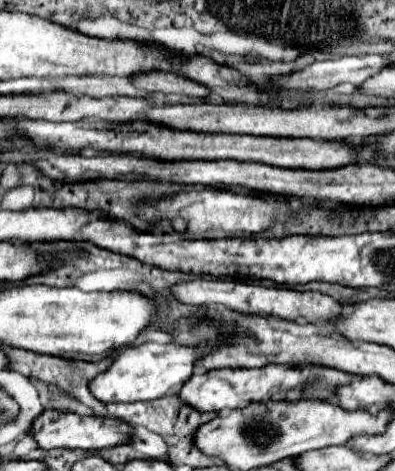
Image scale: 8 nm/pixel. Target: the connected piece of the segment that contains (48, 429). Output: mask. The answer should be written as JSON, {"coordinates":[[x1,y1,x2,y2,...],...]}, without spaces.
{"coordinates":[[45,410,41,412,29,428,29,436,37,442,37,448,51,450,51,448,83,448,83,450,99,450,99,448,111,448,127,442,127,424,115,418,103,418,103,416,79,416,73,412,57,412,57,410]]}

